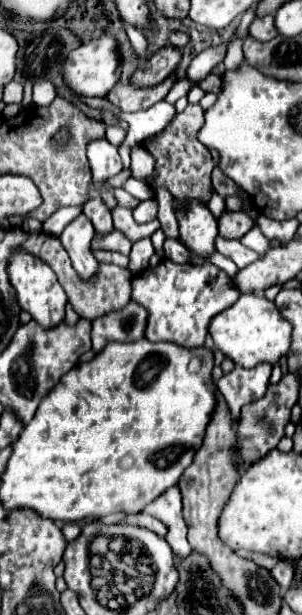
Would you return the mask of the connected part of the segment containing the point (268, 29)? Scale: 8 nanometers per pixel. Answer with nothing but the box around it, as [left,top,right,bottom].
[249,16,279,42]

